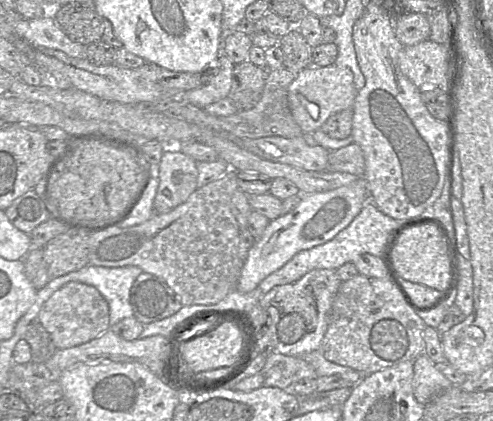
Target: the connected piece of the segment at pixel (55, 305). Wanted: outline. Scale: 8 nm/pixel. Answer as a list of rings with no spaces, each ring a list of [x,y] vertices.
[[[68,282],[44,302],[37,320],[49,333],[57,349],[68,349],[109,330],[109,305],[95,287],[81,282]]]

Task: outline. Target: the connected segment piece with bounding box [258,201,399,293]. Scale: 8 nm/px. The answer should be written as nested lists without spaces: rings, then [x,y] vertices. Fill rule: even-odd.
[[[367,201],[351,223],[334,238],[322,245],[298,252],[284,266],[264,278],[258,286],[262,292],[267,293],[275,286],[296,282],[314,269],[336,270],[345,263],[354,262],[365,253],[380,256],[389,233],[398,222],[382,213],[372,201]]]

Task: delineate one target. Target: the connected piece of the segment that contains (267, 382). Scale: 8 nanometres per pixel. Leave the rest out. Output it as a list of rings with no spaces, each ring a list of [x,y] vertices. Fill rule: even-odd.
[[[274,353],[267,357],[261,370],[265,387],[288,389],[302,379],[316,379],[318,376],[311,364],[299,357]]]

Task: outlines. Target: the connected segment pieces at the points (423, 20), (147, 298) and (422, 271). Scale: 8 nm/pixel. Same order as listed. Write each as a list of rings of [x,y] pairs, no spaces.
[[[404,11],[401,16],[393,14],[394,30],[403,46],[411,46],[429,39],[430,24],[428,16]]]
[[[141,273],[130,289],[134,317],[146,325],[165,319],[182,308],[178,295],[160,277]]]
[[[433,224],[411,226],[402,230],[391,250],[394,271],[403,279],[428,287],[443,289],[449,281],[449,255],[446,242]]]

